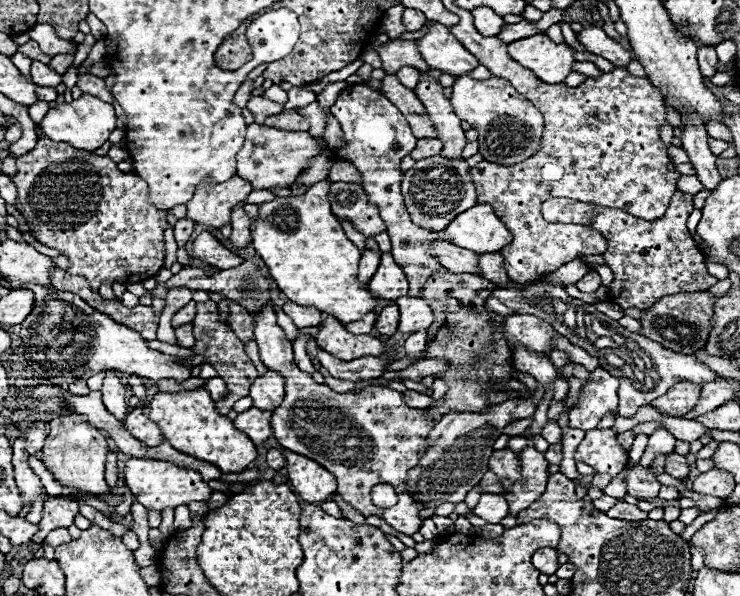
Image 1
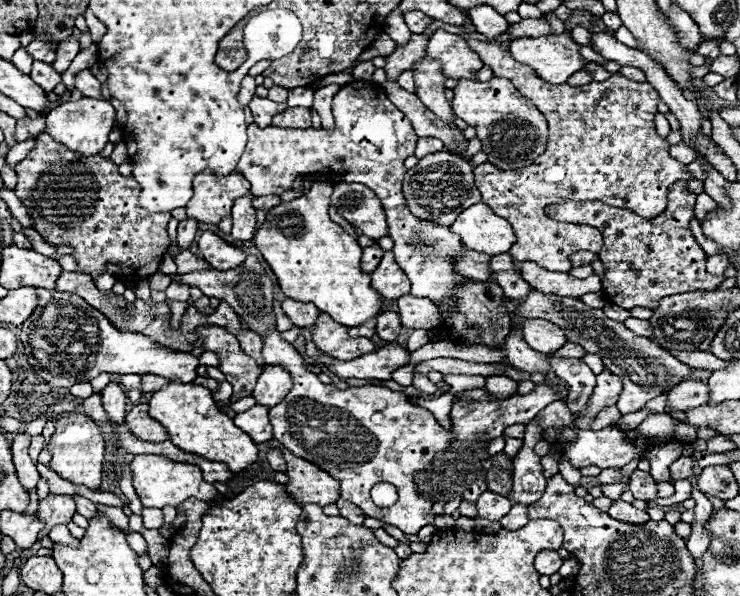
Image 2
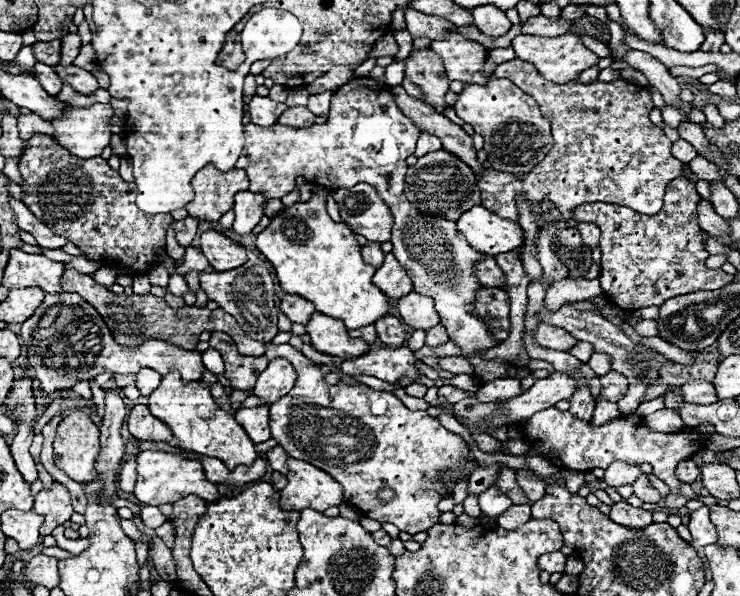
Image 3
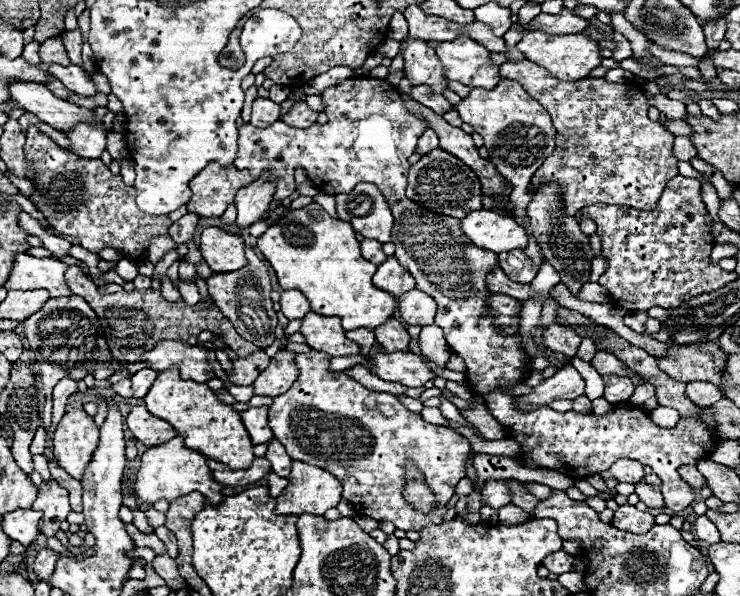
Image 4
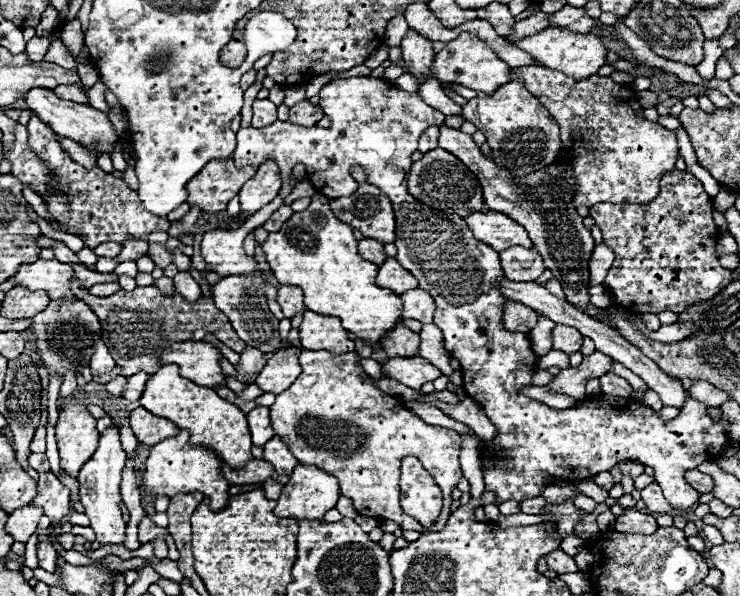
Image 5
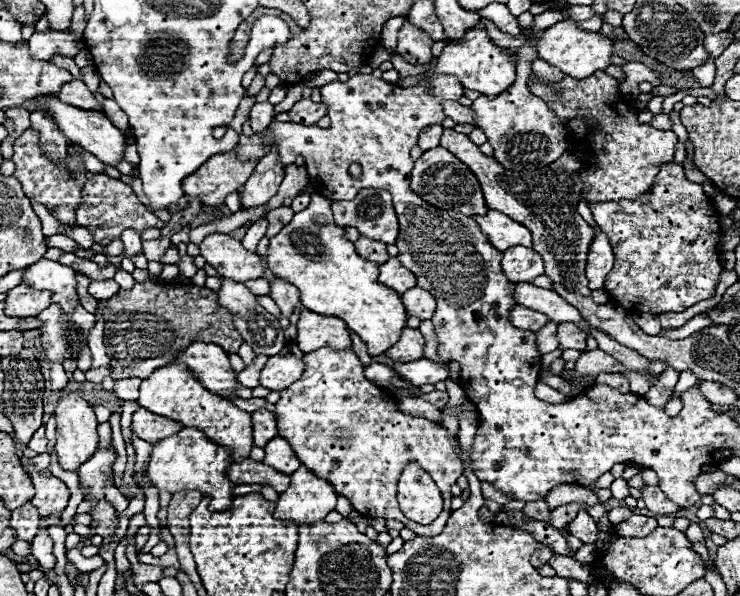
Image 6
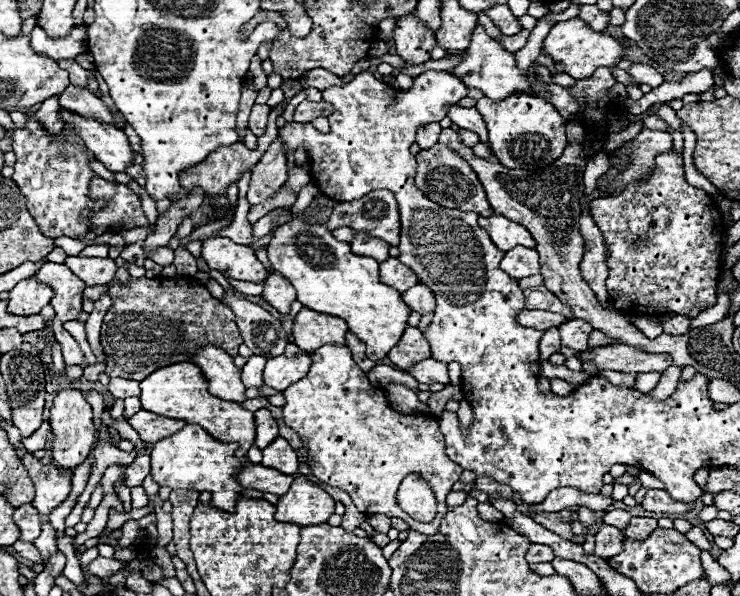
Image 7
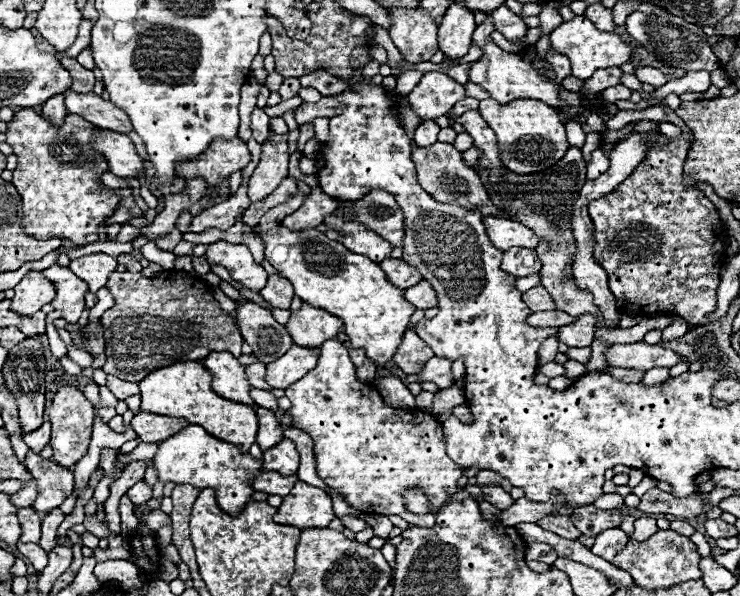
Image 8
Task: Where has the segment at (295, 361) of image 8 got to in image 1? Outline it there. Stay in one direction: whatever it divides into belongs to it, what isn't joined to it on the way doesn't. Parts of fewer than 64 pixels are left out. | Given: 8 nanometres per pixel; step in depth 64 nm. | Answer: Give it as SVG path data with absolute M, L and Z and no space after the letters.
M268 370L264 376L258 376L252 382L248 396L254 400L256 408L262 408L262 410L268 410L268 412L272 408L278 408L282 398L284 398L284 380L282 380L282 376Z

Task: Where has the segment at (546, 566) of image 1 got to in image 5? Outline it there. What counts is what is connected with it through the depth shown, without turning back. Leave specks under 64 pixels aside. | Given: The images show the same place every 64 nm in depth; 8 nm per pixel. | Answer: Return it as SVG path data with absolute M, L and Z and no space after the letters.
M556 550L552 554L546 556L546 564L550 570L554 570L556 574L568 574L568 572L578 572L578 566L574 562L572 556L564 554L562 550Z

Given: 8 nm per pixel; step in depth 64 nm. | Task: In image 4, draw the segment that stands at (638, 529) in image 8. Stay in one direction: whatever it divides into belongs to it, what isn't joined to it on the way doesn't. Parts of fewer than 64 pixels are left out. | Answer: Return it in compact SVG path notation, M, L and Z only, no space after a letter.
M624 504L624 506L618 506L618 510L614 510L612 524L626 532L648 532L656 522L652 514L640 512L636 506Z

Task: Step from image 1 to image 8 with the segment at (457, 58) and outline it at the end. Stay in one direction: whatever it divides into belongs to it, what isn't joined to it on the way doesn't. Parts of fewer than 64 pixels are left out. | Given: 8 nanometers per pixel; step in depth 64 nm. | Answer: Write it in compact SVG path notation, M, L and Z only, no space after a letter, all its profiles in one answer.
M488 16L488 20L480 24L474 32L474 42L478 48L482 48L482 56L470 63L468 80L482 86L490 94L490 98L498 100L500 104L508 104L510 100L516 100L516 98L532 98L532 100L542 100L554 108L560 108L560 100L558 100L560 84L538 76L540 64L526 64L519 54L505 52L500 48L484 48L492 32L494 32L494 24L492 24L492 18Z

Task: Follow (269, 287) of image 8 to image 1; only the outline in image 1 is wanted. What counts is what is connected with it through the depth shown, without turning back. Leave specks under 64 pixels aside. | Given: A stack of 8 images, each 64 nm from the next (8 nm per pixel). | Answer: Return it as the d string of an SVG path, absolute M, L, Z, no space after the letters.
M286 302L282 306L282 310L294 320L294 324L298 328L310 328L310 326L318 326L322 322L320 310L316 310L316 308L308 308L308 306L298 306L294 302Z

